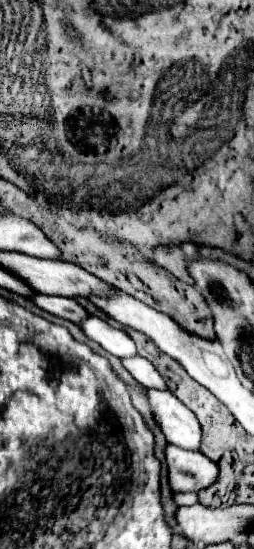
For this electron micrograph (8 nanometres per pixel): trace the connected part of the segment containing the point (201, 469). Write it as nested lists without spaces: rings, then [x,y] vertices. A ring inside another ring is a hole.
[[[168,444],[164,456],[172,490],[198,492],[216,480],[216,464],[202,452],[180,450],[178,446]]]

